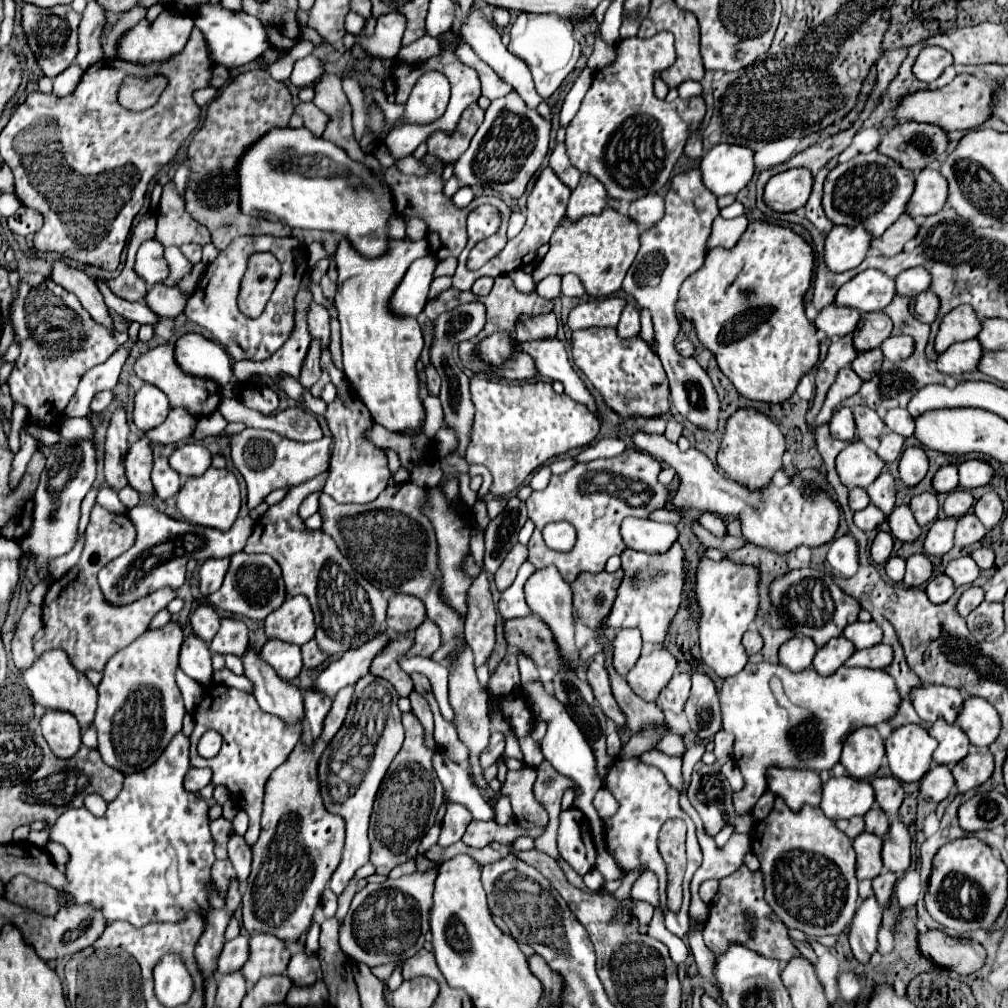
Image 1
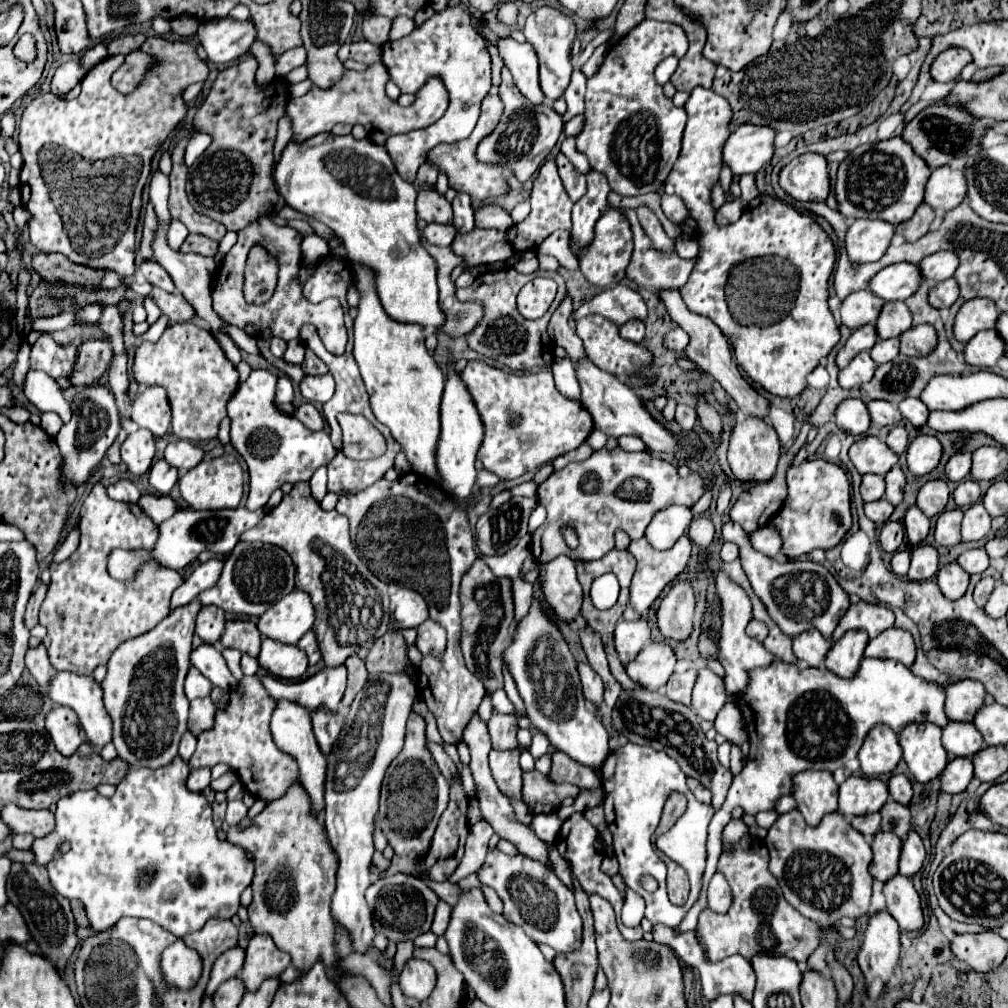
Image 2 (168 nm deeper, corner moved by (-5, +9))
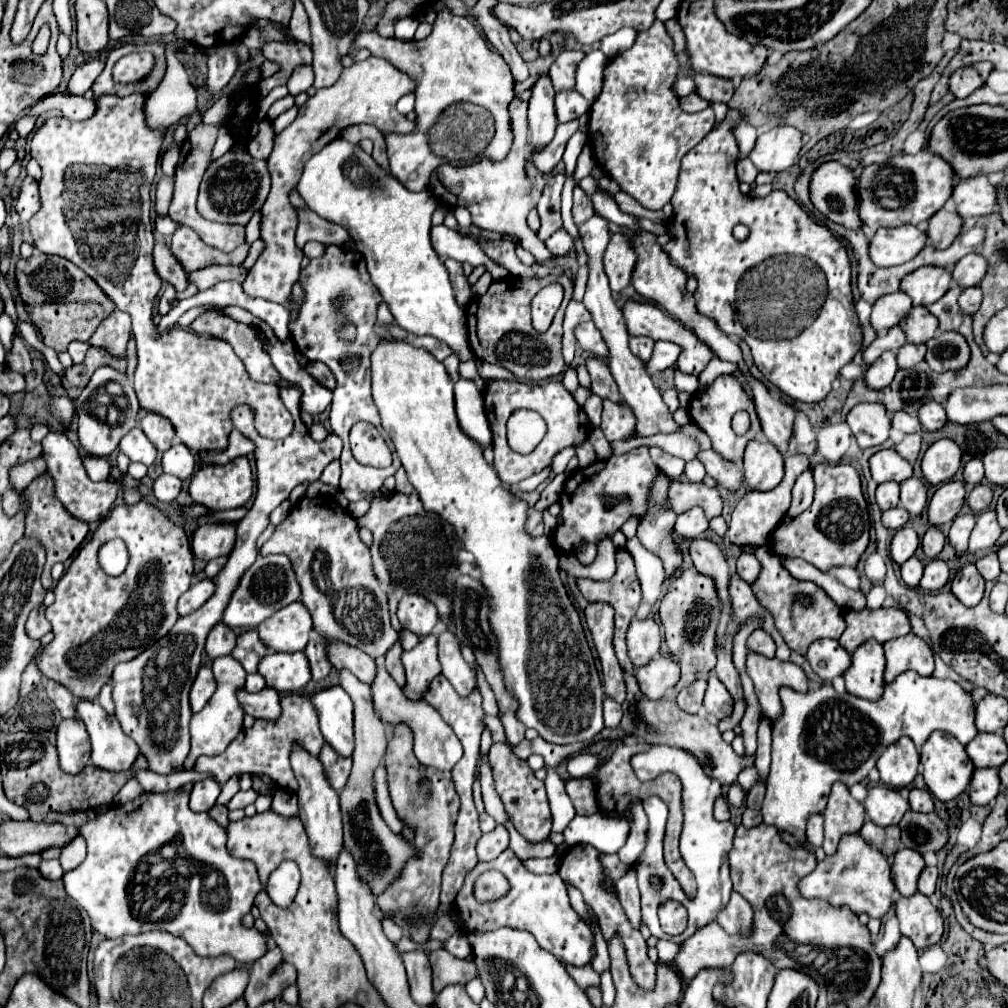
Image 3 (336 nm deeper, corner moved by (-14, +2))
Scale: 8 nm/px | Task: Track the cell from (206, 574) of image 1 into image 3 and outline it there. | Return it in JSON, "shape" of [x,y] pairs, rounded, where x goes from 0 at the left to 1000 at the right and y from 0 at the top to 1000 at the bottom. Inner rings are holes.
{"shape":[[[200,574],[194,580],[190,580],[179,594],[177,594],[177,608],[179,610],[187,610],[190,606],[194,606],[198,600],[202,600],[208,590],[212,588],[214,580],[210,574]]]}

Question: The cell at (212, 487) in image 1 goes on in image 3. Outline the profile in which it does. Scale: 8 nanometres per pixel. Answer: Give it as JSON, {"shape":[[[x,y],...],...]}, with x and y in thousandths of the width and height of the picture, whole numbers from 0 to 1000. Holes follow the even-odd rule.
{"shape":[[[236,453],[224,461],[198,463],[188,479],[188,493],[204,505],[222,507],[242,503],[250,493],[252,475],[244,453]]]}

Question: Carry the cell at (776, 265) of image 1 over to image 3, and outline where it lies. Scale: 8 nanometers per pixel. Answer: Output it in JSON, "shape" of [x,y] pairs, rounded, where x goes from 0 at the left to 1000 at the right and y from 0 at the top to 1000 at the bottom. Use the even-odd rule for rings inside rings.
{"shape":[[[722,108],[720,116],[679,154],[671,191],[667,193],[669,215],[663,221],[667,239],[659,249],[665,253],[667,261],[692,277],[692,287],[688,289],[692,311],[708,316],[720,332],[738,336],[746,346],[754,370],[776,390],[790,398],[810,400],[821,392],[831,368],[845,358],[855,342],[855,326],[847,311],[843,289],[843,257],[839,245],[817,223],[804,217],[778,189],[766,189],[758,197],[742,197],[734,191],[728,168],[734,148],[726,128],[736,120],[738,116],[734,110]],[[732,221],[744,227],[744,233],[738,239],[732,239],[726,233],[726,227]],[[776,253],[804,257],[819,273],[819,297],[812,305],[808,318],[798,320],[798,314],[794,316],[794,322],[798,324],[788,334],[776,336],[768,330],[764,336],[748,334],[736,322],[728,307],[732,279],[738,269],[754,263],[758,257]]]}

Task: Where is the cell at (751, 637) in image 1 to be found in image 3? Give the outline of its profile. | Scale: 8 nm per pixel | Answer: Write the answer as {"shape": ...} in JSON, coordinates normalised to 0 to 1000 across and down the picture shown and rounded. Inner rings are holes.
{"shape":[[[756,624],[746,626],[746,630],[742,632],[742,642],[750,648],[756,648],[758,652],[768,652],[768,646],[770,646],[770,640],[768,640],[766,632]]]}

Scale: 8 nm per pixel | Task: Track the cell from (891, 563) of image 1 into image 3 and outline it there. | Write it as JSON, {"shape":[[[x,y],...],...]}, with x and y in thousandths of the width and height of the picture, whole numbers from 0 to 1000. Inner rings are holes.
{"shape":[[[903,553],[903,555],[893,563],[893,566],[895,566],[895,574],[897,574],[897,578],[899,578],[901,582],[911,582],[911,578],[913,578],[913,574],[915,574],[917,561],[915,561],[909,553]]]}

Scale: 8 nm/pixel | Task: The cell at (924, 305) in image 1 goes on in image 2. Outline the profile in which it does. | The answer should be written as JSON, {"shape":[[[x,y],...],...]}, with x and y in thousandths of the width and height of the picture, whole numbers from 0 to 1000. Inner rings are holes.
{"shape":[[[945,276],[932,280],[924,288],[924,302],[930,306],[943,306],[949,296],[951,296],[951,282]]]}

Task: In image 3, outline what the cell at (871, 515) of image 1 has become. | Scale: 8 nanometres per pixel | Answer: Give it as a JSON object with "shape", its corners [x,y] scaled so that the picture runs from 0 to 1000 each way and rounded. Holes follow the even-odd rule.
{"shape":[[[889,503],[889,505],[881,505],[875,509],[875,521],[879,525],[893,525],[899,517],[901,517],[901,507],[897,507],[895,503]]]}

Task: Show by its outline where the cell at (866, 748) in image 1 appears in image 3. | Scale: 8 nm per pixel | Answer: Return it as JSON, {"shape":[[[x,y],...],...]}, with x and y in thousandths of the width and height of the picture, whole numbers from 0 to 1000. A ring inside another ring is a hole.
{"shape":[[[893,731],[889,737],[877,743],[869,761],[873,765],[873,775],[885,783],[899,781],[907,775],[911,767],[913,749],[901,731]]]}

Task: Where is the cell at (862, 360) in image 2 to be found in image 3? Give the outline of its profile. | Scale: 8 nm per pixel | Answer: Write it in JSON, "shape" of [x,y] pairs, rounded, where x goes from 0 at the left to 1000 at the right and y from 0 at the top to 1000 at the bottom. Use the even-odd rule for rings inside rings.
{"shape":[[[885,348],[873,352],[865,362],[861,362],[861,368],[857,372],[857,380],[863,386],[877,386],[881,380],[885,380],[887,372],[891,368],[889,354]]]}

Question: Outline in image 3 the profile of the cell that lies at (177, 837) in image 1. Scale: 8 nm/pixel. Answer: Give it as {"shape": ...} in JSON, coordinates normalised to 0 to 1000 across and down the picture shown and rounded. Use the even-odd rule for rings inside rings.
{"shape":[[[183,783],[165,787],[141,785],[137,793],[129,797],[95,805],[93,813],[87,813],[81,820],[77,820],[77,826],[87,836],[87,850],[75,862],[65,866],[58,852],[42,852],[38,862],[46,872],[62,870],[65,886],[87,906],[91,922],[101,926],[105,932],[161,922],[181,930],[198,949],[224,945],[236,955],[248,957],[264,943],[262,930],[254,922],[242,922],[238,918],[258,884],[256,862],[246,852],[230,850],[224,842],[224,824],[206,807],[192,807],[187,801],[187,793],[188,787]]]}

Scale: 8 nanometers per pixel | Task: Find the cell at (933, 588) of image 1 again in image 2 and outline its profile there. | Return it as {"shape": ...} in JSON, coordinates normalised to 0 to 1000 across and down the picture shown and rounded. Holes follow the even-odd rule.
{"shape":[[[943,558],[932,565],[930,579],[941,595],[951,595],[961,581],[961,573],[963,571],[949,558]]]}

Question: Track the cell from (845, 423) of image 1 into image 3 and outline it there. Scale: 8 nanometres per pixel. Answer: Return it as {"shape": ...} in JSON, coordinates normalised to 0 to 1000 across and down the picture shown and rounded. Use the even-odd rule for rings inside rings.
{"shape":[[[851,400],[843,406],[839,420],[853,443],[871,443],[881,436],[883,412],[875,400]]]}

